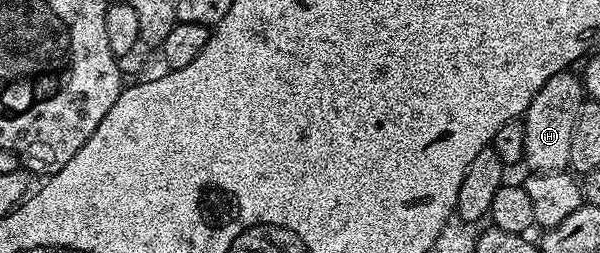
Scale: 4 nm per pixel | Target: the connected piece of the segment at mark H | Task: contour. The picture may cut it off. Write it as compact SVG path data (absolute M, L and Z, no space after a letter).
M563 72L552 76L532 100L524 115L524 159L531 171L540 174L562 172L569 167L572 156L572 136L582 111L584 91L579 75Z

